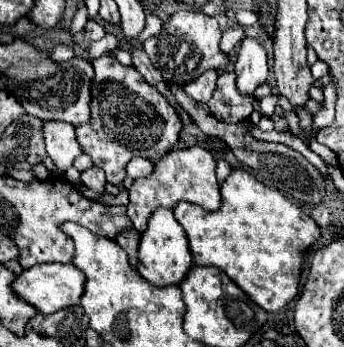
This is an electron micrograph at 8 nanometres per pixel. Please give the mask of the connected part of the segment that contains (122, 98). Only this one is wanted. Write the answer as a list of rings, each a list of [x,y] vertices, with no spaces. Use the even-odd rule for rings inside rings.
[[[101,55],[91,65],[95,69],[91,79],[91,119],[75,127],[75,135],[83,151],[105,171],[107,181],[119,185],[127,177],[125,165],[133,157],[163,157],[175,147],[177,111],[135,67],[121,65],[113,55]],[[159,127],[163,127],[161,139]]]

